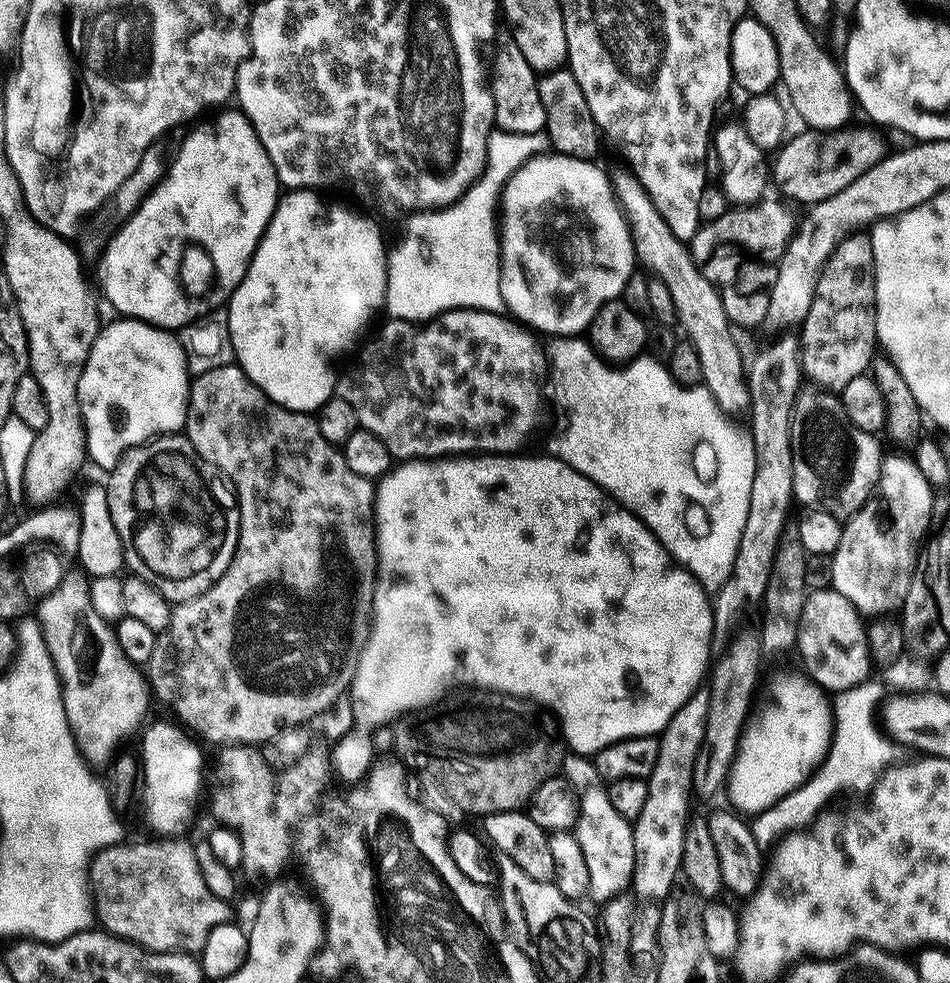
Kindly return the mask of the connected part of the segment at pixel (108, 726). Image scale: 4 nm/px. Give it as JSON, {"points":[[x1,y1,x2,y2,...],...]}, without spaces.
{"points":[[65,575,61,584,40,601,38,619,50,658,60,675,64,709,70,730,89,765,104,763,123,736,135,730,148,710,150,689,145,673,122,654,113,625,93,611,88,594,89,577]]}

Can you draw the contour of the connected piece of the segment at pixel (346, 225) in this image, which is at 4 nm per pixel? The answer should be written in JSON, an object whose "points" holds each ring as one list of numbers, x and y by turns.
{"points":[[288,190,281,195,276,202,276,209,270,218,270,222,264,231,264,237,260,239,260,245,254,250,250,266,242,278,240,285,232,291,228,299,226,311,228,313,228,329,232,339,232,355,240,369,262,389,266,395,283,408,289,408,295,412,315,413,325,402,332,399,336,391,338,368,332,363,343,352,355,349,361,343,360,328,364,328,376,316,376,311,385,307,384,295,388,285,388,252,376,224,368,216,359,216,340,204,327,204,321,193,316,190]]}

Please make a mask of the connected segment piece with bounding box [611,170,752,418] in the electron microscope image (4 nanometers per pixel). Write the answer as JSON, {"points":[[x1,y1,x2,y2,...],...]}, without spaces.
{"points":[[623,171,611,177,612,190,632,232,632,245,637,261,655,279,666,282,666,290,670,290,670,298,674,298,679,327,682,332,684,327,684,332,688,335,685,336,687,343,692,344,694,350,698,350,698,359,702,362,703,387,710,390,725,416,736,418,739,412,747,413,752,398,748,389,746,356,744,360,743,354,740,353,740,344,736,341,737,333,726,318,726,310,720,297,721,289,711,284,702,274,702,270,698,270,689,245,679,240,674,230,670,230,670,226,666,226,666,220,662,218,662,214,658,214,639,180,631,171]]}

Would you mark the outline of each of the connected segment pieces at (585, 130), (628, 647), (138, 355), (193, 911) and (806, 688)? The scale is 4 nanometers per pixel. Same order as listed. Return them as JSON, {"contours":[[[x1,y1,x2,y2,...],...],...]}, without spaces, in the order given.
{"contours":[[[567,67,558,68,554,72,543,73,537,79,538,98,542,98,542,108,546,110,544,132,549,145,559,155,595,161,602,145,600,127,594,122,594,114,590,114,590,106,586,102,586,94,582,94,582,86,578,86,578,78,569,72]],[[465,454,455,458,437,458,434,460,419,460,400,462,393,467,392,471,385,476,381,476,376,484,376,520,377,520,377,555,378,555,378,575,376,577,376,597,374,598,374,613,372,618,372,634,368,638,368,644,364,647,360,655,360,661,356,667,356,673,352,679,350,689,352,695,352,705,355,717,365,727,380,728,383,724,391,725,400,719,401,716,411,710,424,710,428,704,440,692,443,684,476,684,477,689,489,692,504,692,508,696,518,696,522,700,530,700,541,709,549,708,554,715,560,719,558,732,562,737,563,743,568,744,573,753,585,758,595,757,597,752,602,751,606,746,610,746,619,740,625,740,631,736,656,736,663,732,664,727,674,718,674,714,694,694,694,690,705,683,706,673,710,668,708,662,708,652,713,651,712,647,712,600,709,593,705,592,704,587,695,580,692,575,680,564,673,560,672,555,658,542,658,538,642,521,630,510,613,500,607,492,603,492,590,478,578,474,566,462,562,462,557,456,543,454,544,456,524,456,525,454]],[[116,318,113,324,105,323,101,327,100,333,96,335,94,346,86,358,86,366,82,370,82,378,78,378,78,406,80,407,80,417,84,423,84,447,89,461,92,460,100,468,111,470,116,467,117,462,124,457,124,454,130,451,134,446,147,444,150,440,155,440,157,436,167,436,176,434,183,429,188,413,188,389,190,387,190,373,186,356,182,350,179,339,169,329,155,328,152,324,147,324,141,320,131,318]],[[164,838,158,844,128,844,121,842,102,849,88,865,87,891,95,923,110,936,137,944,146,952,183,952,198,954,210,938,214,926,229,923,229,901,214,898,198,870,195,847,184,838]],[[799,675,780,676,773,682,772,705,761,710,760,728,749,727,740,738,740,749,736,752,736,761,732,763,732,771,726,781,726,793,732,799,731,807,737,813,759,814,774,806,795,788,802,787,828,755,834,727,833,705,819,684,815,684,807,675]]]}

